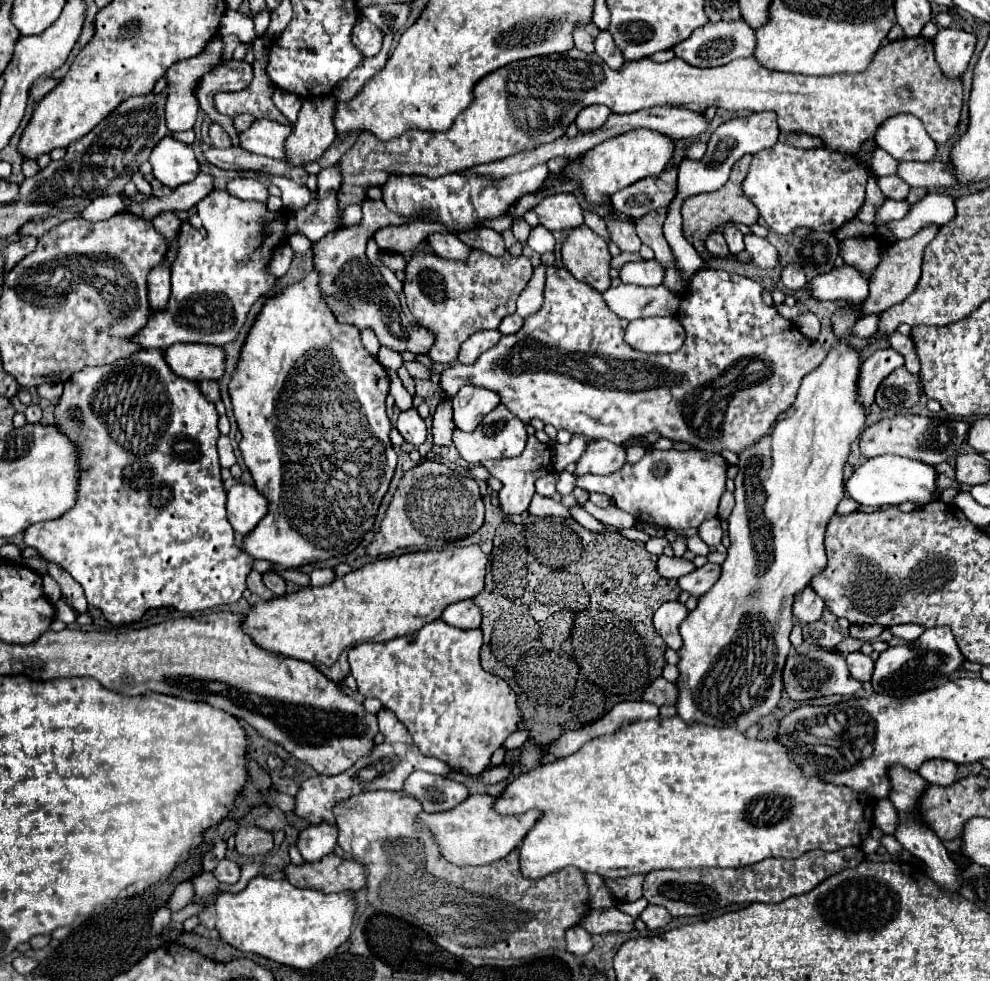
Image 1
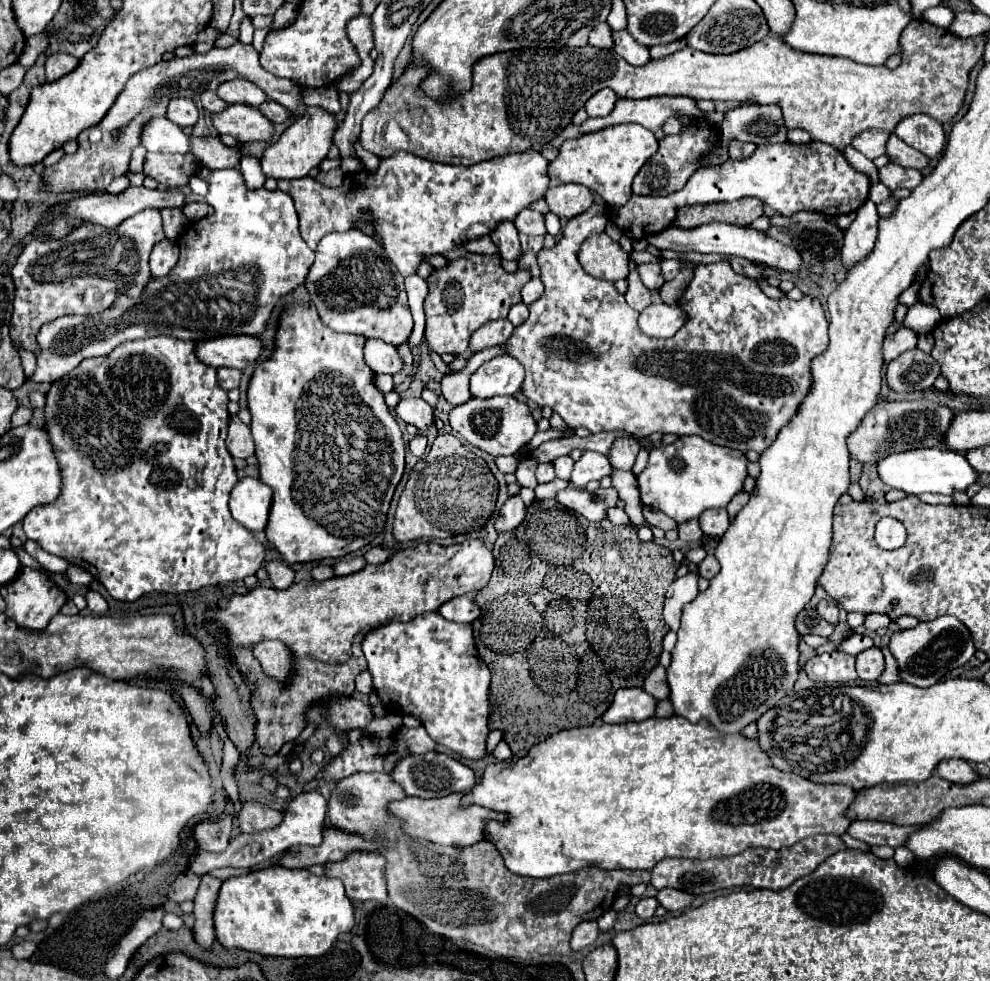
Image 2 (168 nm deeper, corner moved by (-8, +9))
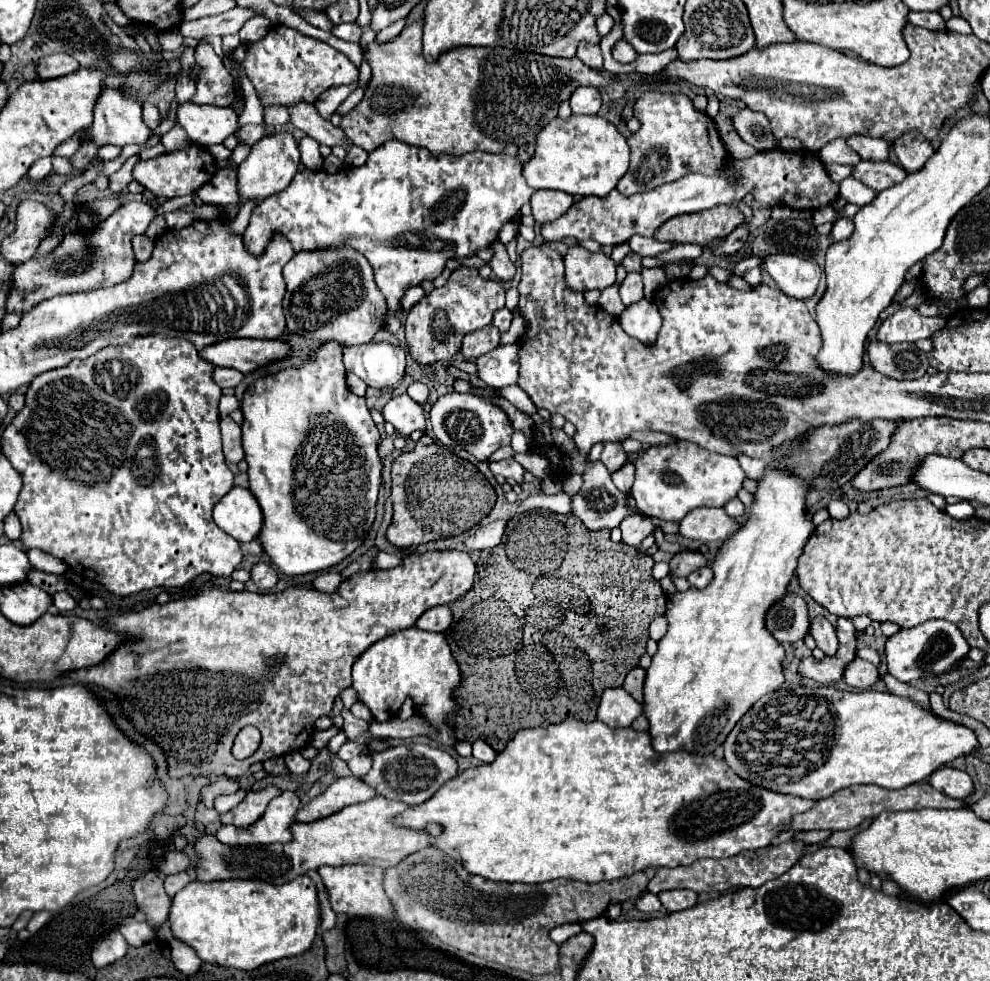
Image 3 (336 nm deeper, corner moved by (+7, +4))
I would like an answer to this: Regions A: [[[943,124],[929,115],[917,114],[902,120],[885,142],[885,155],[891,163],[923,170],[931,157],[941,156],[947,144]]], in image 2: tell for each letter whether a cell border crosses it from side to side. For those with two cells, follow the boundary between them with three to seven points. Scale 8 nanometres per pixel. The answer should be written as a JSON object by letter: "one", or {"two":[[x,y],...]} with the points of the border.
{"A":{"two":[[893,133],[913,148],[930,157]]}}

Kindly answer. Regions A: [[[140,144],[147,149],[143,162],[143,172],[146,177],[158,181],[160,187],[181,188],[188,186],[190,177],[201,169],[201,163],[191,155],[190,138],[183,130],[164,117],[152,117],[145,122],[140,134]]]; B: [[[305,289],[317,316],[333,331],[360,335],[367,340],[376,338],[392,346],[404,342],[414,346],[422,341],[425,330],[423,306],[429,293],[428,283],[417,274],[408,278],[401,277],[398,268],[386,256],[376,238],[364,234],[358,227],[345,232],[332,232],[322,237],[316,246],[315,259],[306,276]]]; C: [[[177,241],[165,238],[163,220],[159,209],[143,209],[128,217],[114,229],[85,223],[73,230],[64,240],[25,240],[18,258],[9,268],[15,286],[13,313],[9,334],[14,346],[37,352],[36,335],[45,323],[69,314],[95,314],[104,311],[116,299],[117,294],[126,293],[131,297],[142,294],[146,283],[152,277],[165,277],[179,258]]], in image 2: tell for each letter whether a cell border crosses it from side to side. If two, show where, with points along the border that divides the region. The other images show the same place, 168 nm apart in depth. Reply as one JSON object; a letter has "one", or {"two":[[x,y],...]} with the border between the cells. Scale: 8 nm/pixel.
{"A":{"two":[[147,152],[169,153],[190,154]]},"B":{"two":[[405,278],[404,290],[413,322],[412,331],[407,341]]},"C":{"two":[[165,238],[162,238],[148,255],[148,268],[153,275]]}}

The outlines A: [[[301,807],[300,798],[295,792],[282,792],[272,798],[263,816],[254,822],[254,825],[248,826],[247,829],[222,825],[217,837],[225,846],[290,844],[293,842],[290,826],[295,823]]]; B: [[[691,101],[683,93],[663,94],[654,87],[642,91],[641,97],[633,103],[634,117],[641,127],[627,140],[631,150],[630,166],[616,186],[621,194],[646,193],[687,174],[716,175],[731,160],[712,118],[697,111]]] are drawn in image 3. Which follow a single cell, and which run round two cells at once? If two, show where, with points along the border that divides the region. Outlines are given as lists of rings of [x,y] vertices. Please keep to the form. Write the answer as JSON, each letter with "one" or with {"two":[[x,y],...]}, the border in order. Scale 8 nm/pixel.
{"A":"one","B":"one"}

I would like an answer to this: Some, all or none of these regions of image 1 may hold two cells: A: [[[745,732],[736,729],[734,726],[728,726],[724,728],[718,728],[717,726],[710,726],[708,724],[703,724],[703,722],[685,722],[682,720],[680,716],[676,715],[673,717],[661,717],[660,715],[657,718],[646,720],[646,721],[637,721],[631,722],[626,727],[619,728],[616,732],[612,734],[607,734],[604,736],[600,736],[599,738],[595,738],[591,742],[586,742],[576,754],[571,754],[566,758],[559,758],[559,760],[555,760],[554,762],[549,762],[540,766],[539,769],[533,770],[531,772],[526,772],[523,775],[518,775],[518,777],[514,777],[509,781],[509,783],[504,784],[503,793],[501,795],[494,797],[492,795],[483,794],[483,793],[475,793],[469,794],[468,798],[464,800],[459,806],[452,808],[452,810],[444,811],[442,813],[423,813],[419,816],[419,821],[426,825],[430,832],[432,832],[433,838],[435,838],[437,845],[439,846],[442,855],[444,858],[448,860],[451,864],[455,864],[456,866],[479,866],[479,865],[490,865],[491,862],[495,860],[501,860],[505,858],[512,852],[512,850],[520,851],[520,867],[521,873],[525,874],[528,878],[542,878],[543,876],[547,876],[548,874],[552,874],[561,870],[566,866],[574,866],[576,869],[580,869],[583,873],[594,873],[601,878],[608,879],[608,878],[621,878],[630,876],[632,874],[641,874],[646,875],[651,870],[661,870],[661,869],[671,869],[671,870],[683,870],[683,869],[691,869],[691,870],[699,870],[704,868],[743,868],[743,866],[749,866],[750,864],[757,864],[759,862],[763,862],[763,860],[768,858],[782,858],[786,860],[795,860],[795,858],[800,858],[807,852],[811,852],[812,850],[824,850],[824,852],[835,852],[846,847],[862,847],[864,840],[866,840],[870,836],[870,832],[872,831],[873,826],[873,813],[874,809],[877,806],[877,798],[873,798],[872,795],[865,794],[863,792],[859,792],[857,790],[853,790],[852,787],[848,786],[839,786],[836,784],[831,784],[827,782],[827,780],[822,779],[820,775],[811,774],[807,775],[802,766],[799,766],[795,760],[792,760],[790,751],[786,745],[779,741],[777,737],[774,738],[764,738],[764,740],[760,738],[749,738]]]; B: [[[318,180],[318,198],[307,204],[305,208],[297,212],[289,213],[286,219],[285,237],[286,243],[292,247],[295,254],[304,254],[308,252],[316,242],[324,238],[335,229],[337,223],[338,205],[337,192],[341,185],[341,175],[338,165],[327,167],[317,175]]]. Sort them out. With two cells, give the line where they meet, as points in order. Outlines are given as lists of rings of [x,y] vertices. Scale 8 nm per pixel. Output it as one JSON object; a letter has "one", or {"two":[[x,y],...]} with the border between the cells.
{"A":{"two":[[497,797],[493,807],[502,814],[517,814],[531,808],[542,812],[517,849]]},"B":{"two":[[286,238],[294,233],[301,233],[313,243]]}}

